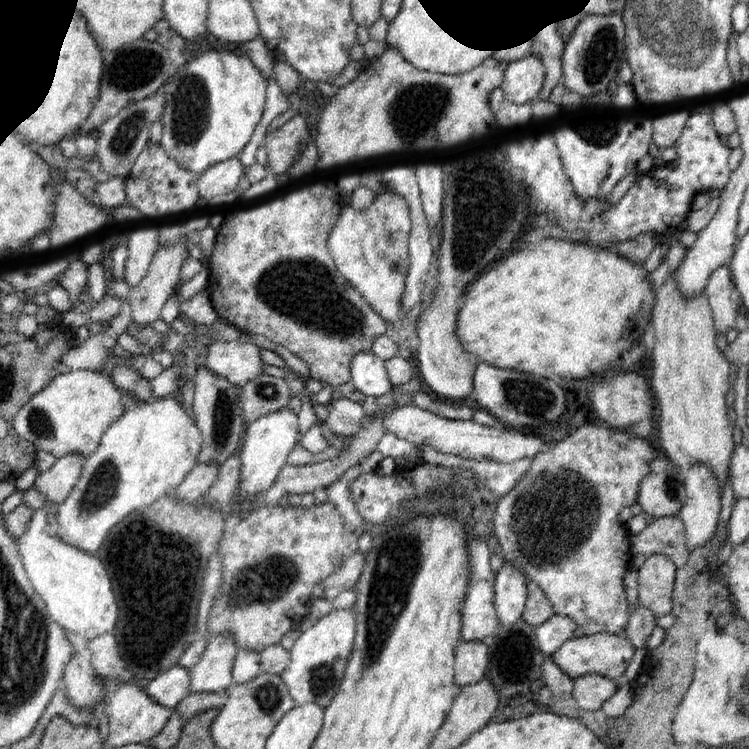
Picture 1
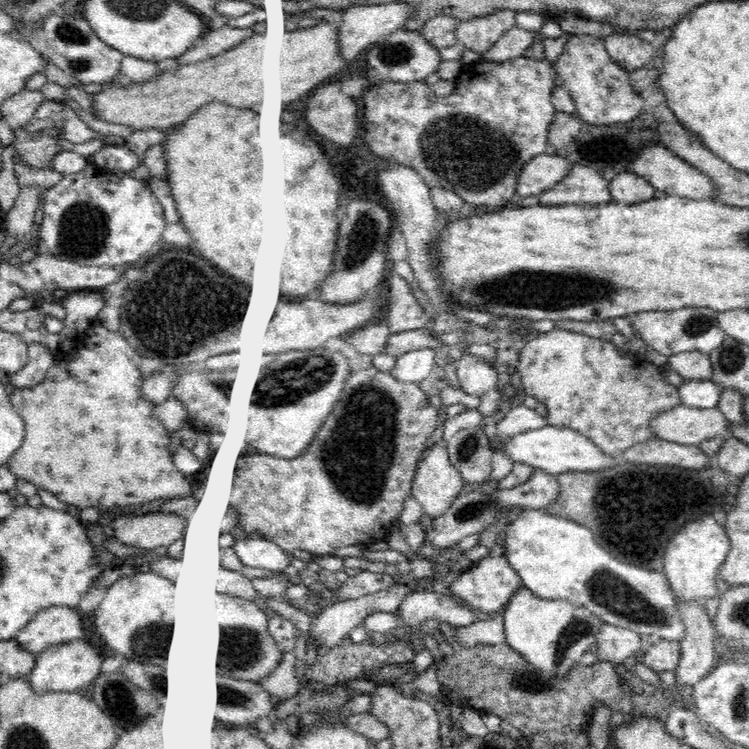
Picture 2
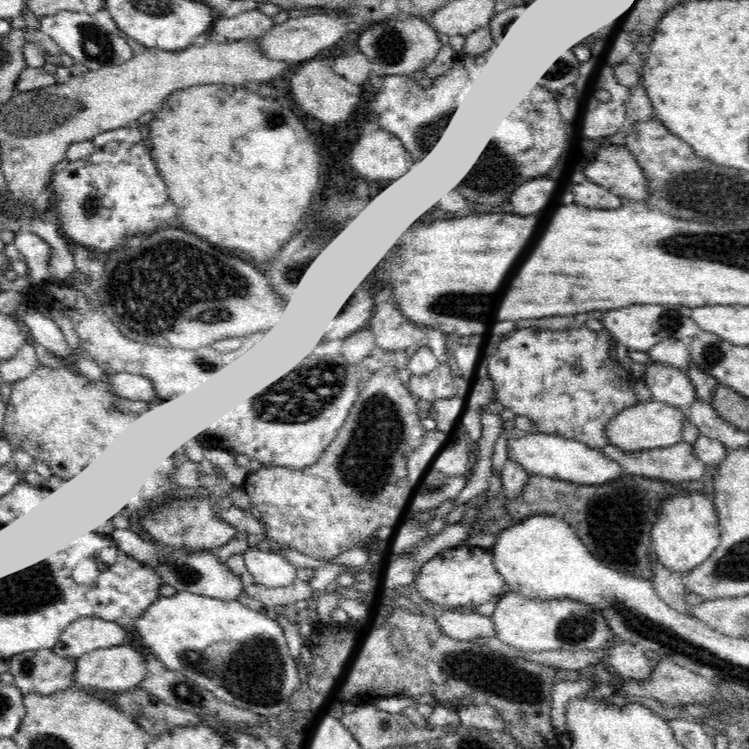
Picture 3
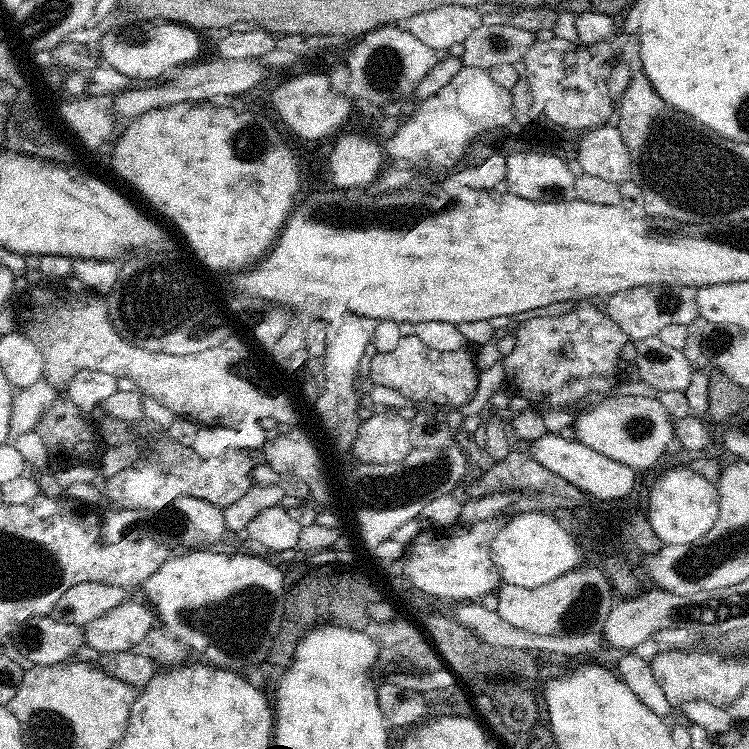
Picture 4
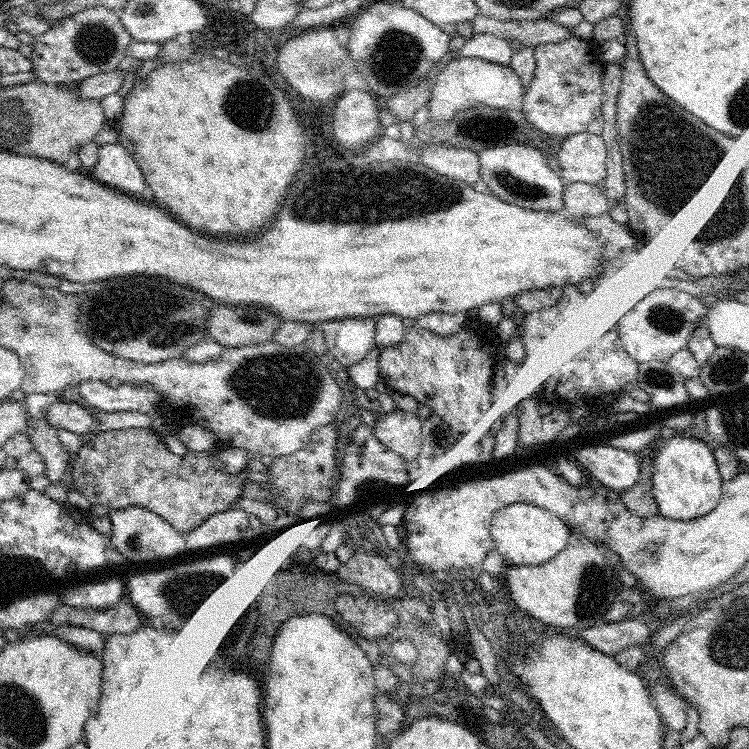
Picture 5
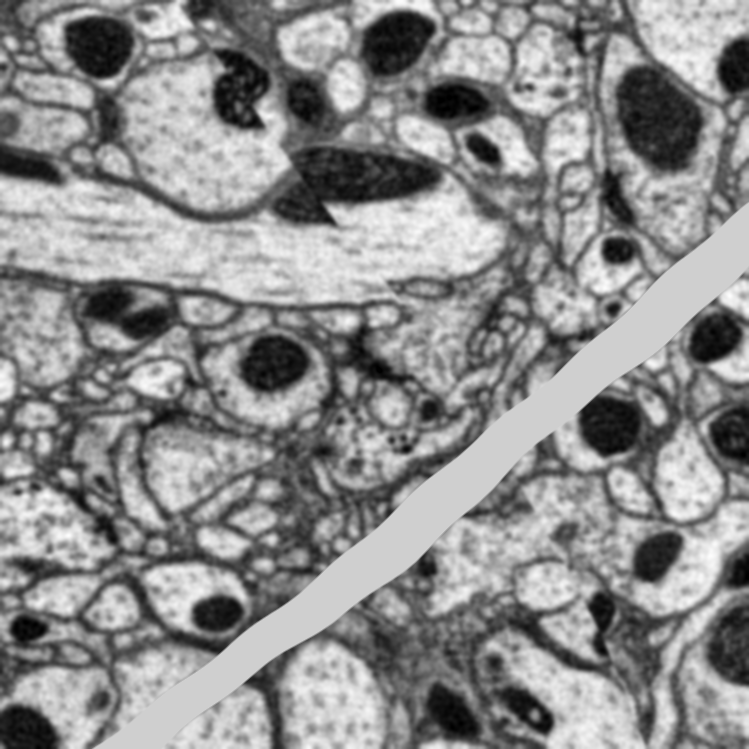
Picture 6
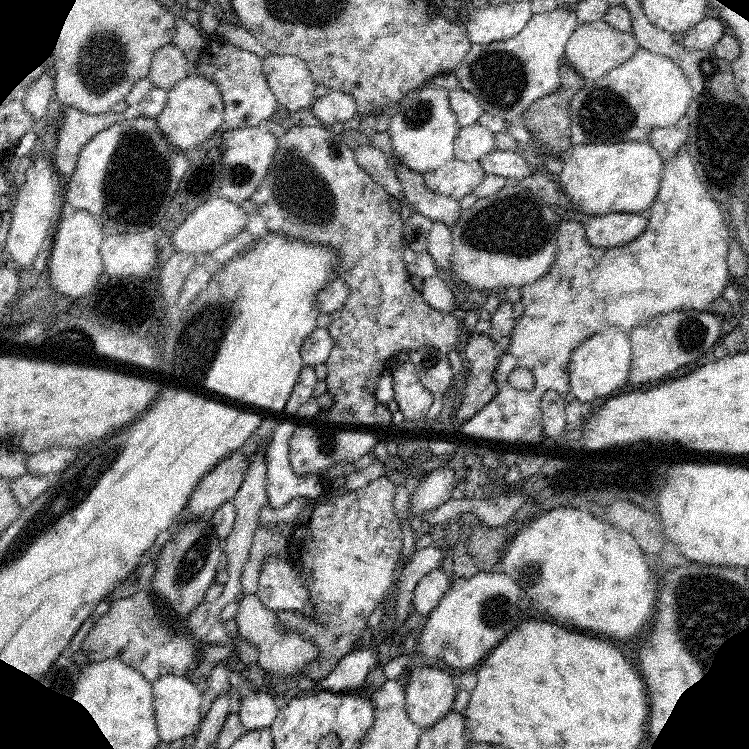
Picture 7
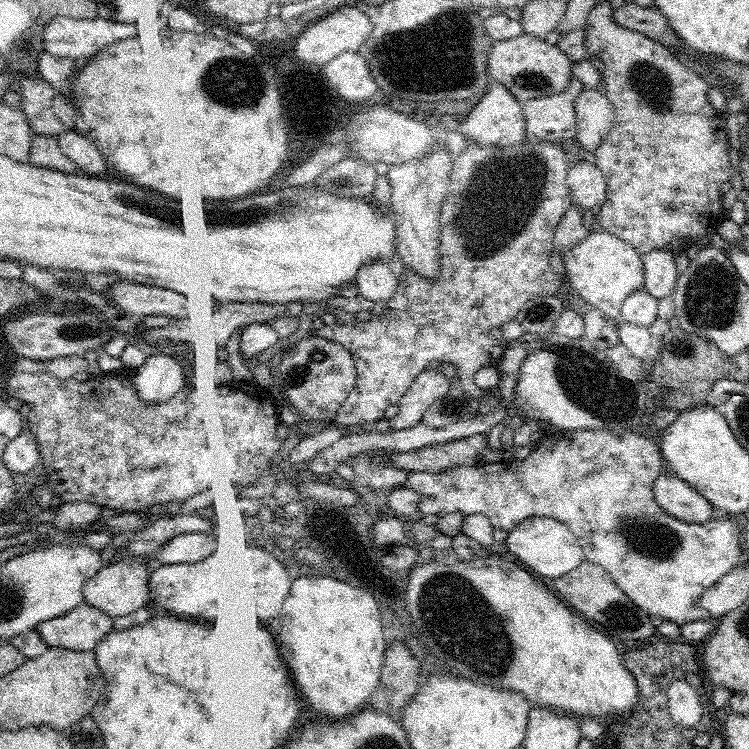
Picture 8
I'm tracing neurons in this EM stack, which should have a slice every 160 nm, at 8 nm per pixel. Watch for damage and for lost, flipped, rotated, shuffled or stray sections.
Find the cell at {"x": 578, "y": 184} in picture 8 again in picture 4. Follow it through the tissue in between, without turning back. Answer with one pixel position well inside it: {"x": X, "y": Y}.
{"x": 592, "y": 189}

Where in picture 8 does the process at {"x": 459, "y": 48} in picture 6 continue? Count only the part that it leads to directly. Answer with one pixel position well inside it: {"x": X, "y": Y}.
{"x": 531, "y": 69}

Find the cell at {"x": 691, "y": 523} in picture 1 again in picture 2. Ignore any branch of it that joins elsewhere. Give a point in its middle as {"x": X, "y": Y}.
{"x": 361, "y": 26}

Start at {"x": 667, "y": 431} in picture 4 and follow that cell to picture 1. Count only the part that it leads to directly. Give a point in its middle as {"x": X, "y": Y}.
{"x": 212, "y": 673}

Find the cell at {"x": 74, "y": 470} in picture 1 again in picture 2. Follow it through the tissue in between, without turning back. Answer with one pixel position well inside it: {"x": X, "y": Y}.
{"x": 617, "y": 644}

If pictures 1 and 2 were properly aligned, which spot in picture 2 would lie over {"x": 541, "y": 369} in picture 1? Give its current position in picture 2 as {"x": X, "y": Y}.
{"x": 338, "y": 215}

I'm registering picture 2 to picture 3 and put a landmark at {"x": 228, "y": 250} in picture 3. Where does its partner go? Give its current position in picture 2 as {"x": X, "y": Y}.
{"x": 227, "y": 265}

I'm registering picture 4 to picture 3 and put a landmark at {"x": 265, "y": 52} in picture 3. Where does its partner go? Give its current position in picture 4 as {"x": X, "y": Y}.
{"x": 248, "y": 79}

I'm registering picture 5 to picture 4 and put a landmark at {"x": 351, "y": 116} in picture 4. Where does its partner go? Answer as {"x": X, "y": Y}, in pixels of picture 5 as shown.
{"x": 357, "y": 94}

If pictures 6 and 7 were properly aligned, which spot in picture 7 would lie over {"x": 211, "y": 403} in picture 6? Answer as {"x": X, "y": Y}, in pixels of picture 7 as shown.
{"x": 320, "y": 511}

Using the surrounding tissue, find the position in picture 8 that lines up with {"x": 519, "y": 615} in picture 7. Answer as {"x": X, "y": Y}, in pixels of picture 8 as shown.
{"x": 265, "y": 632}

